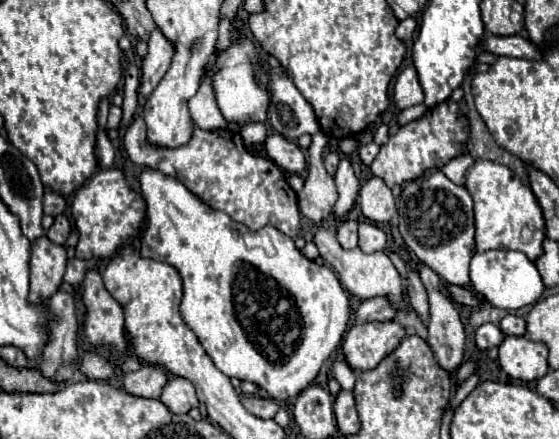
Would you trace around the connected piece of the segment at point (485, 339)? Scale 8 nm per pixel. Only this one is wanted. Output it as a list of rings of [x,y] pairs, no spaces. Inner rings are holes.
[[[483,324],[475,332],[475,344],[479,350],[491,350],[503,342],[505,334],[497,324]]]

